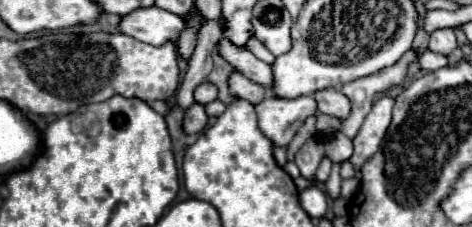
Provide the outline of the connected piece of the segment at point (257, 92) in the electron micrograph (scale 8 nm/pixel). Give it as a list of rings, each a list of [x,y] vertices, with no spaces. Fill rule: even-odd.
[[[236,69],[228,77],[228,87],[230,87],[230,95],[234,99],[246,99],[252,105],[256,105],[256,101],[264,101],[266,93],[268,93],[262,85],[248,81],[248,77],[240,77],[240,73],[236,73]]]

